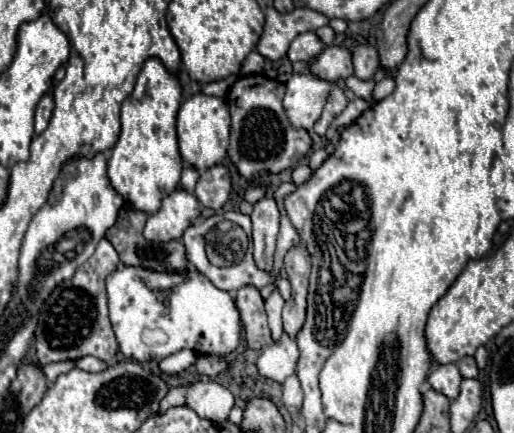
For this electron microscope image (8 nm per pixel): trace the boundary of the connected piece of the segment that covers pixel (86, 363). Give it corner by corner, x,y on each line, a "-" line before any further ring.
85,356
85,358
79,358
79,360
75,362
75,366
81,368
81,370
87,370
87,372
101,372
101,370
107,370
111,364
99,360
99,358
95,358
95,356

